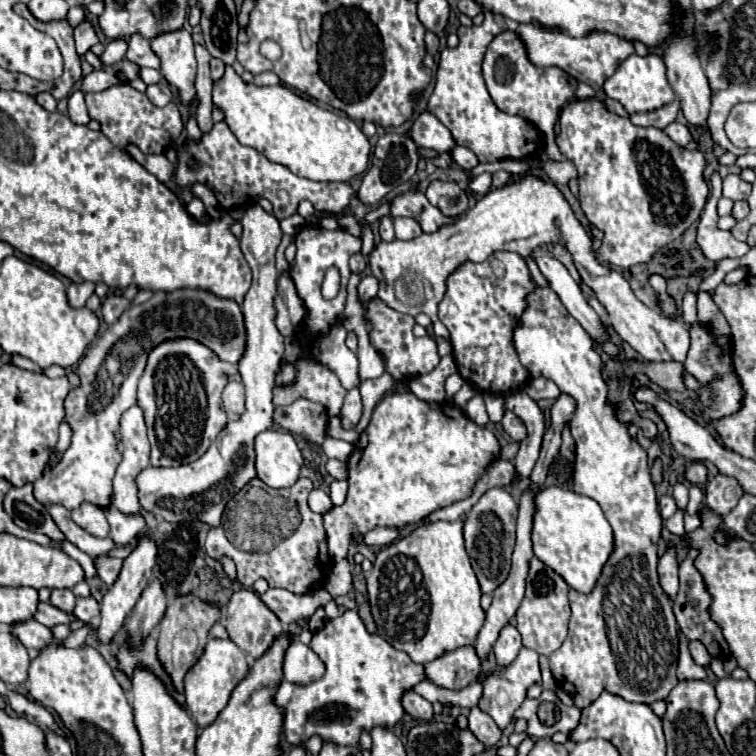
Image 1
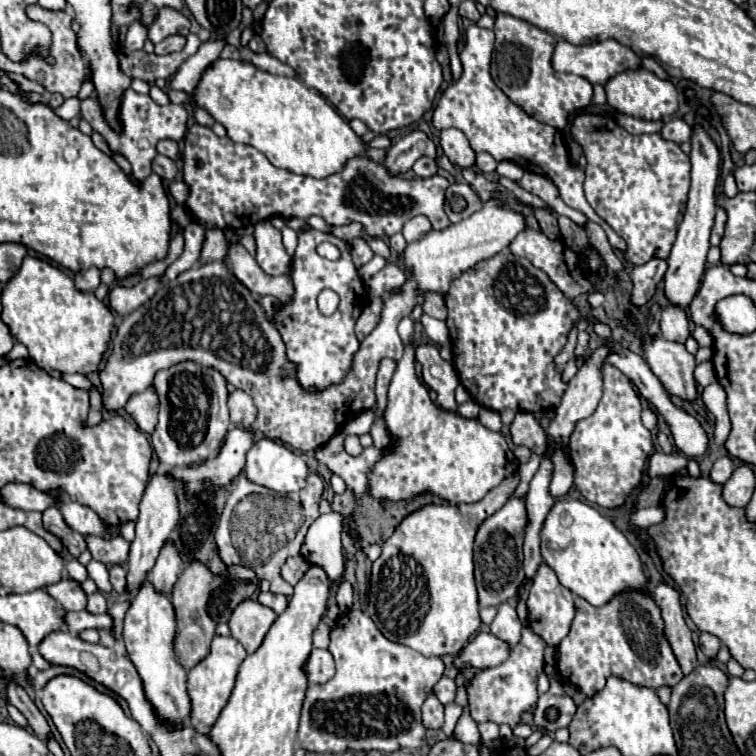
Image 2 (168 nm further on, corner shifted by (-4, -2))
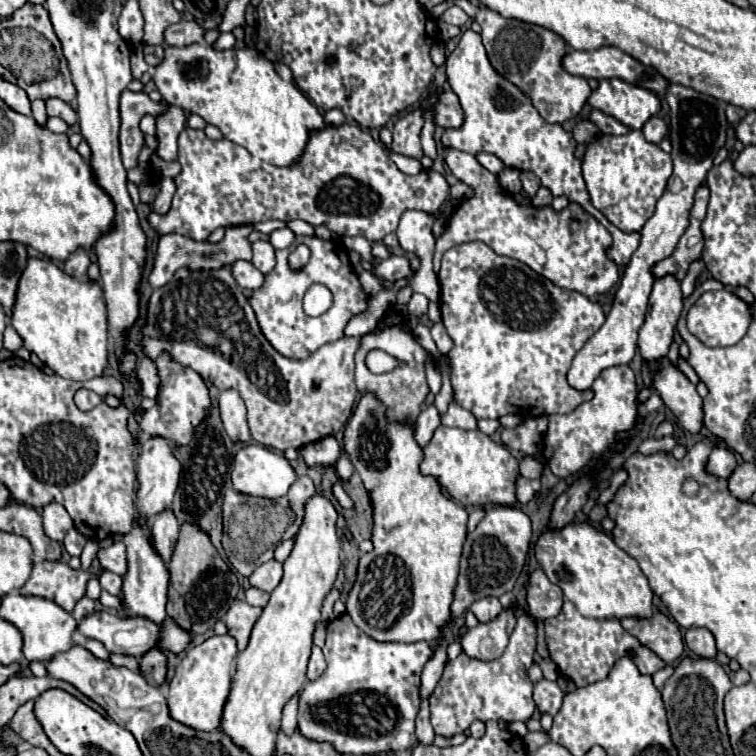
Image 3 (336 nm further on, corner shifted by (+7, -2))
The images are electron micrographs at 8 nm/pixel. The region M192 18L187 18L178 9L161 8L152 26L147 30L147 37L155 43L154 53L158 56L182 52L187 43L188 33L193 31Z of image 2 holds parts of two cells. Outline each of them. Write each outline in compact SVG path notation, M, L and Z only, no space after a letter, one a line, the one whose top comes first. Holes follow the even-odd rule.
M172 7L161 8L159 15L152 26L147 30L147 37L152 43L160 43L168 36L183 35L188 36L188 33L193 31L190 28L190 22L193 26L192 18L187 18L178 9L172 9Z
M183 35L168 36L160 43L155 43L154 53L158 56L182 52L184 45L187 43L187 37Z

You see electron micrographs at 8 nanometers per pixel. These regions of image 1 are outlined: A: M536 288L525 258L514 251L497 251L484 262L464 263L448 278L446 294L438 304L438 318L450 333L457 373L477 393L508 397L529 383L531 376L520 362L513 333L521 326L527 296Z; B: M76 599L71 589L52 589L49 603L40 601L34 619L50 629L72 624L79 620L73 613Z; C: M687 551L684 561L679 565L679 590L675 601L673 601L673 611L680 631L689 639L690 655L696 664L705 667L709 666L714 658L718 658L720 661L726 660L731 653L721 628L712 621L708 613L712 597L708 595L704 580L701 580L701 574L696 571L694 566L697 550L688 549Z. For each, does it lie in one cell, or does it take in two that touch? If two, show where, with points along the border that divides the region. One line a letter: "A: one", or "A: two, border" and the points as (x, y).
A: one
B: two, border (48, 603), (65, 611), (72, 612)
C: two, border (689, 641), (697, 639), (713, 658)

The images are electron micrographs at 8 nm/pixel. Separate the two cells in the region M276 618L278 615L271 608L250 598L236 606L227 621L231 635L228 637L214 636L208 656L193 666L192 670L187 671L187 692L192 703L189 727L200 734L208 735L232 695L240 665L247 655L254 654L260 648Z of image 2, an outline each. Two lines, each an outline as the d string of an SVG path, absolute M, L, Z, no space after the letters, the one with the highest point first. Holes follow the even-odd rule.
M247 598L236 606L229 621L227 621L227 625L231 630L231 636L242 644L249 655L254 654L260 648L276 618L278 615L271 608Z
M214 636L208 656L187 671L187 692L192 703L189 727L200 734L208 735L232 695L239 667L246 656L246 650L233 636Z

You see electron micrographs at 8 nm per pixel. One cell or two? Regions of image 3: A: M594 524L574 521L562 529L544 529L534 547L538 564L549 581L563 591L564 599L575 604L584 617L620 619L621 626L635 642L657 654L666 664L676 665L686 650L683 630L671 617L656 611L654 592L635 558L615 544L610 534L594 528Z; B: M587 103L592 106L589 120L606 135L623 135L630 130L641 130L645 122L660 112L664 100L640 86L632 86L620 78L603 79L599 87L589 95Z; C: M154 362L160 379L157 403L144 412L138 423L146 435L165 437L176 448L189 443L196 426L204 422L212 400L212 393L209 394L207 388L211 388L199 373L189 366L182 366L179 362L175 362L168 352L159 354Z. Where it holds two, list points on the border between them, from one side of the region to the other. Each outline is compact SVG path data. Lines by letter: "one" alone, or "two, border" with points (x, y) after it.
A: two, border (656, 612), (649, 617), (625, 616), (620, 619)
B: two, border (593, 109), (600, 109), (612, 115), (629, 128)
C: one

